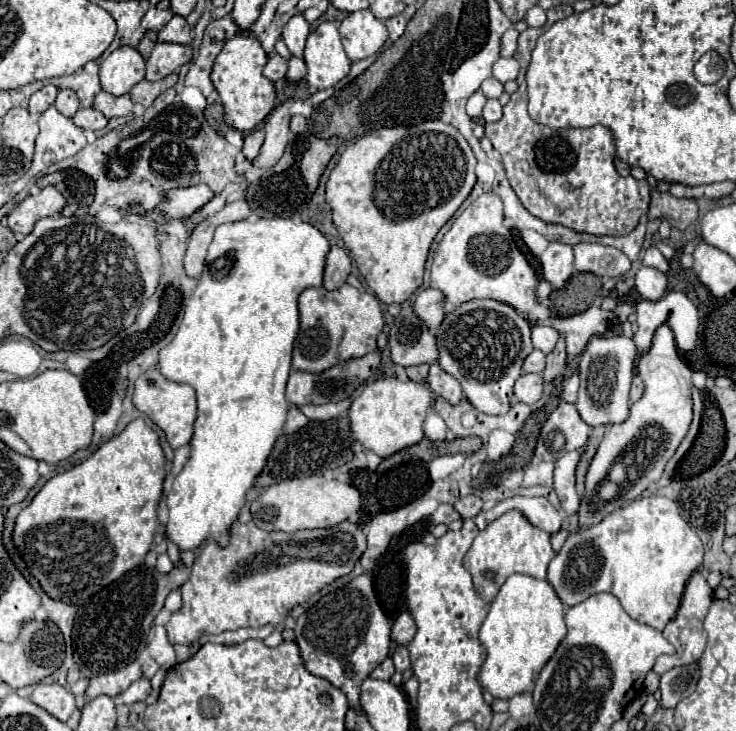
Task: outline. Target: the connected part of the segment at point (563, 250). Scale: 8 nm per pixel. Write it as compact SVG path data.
M550 242L544 254L540 256L542 276L552 284L552 288L562 288L562 284L572 276L574 254L572 248L564 242Z

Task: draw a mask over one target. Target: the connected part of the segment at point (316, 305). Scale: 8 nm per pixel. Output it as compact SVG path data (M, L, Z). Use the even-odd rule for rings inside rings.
M350 284L338 290L308 288L298 298L300 330L294 340L292 368L306 372L324 372L350 358L360 358L376 350L376 338L382 332L382 308L374 294L358 292Z

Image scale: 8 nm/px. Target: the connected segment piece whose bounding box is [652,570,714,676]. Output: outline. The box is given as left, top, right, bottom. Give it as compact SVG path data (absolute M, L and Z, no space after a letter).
M696 570L690 580L686 582L686 590L684 590L684 596L682 596L682 602L680 602L680 608L676 612L676 616L668 622L668 626L664 628L664 638L668 642L674 644L676 648L676 654L674 656L660 656L654 664L654 672L658 676L662 676L664 672L668 672L670 668L676 668L676 666L688 666L692 662L698 662L702 652L704 652L704 646L706 646L706 634L702 634L702 620L706 618L708 614L708 606L712 604L714 600L714 590L708 586L706 582L706 576L702 570Z

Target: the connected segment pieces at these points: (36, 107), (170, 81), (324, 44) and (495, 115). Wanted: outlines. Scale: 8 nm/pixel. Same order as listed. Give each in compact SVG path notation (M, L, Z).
M46 84L46 86L42 86L36 94L32 94L28 112L30 112L30 114L42 114L42 112L46 112L46 110L54 104L56 94L58 94L58 88L56 88L54 84Z
M170 74L158 82L148 82L148 80L142 80L138 82L132 90L130 90L130 96L132 96L132 102L138 102L142 104L144 108L148 108L162 92L166 92L168 88L172 88L174 84L178 82L178 74Z
M322 22L310 36L304 48L308 66L306 80L316 90L332 88L350 72L350 60L344 52L336 24Z
M488 100L484 110L482 110L482 118L484 122L496 122L502 118L502 106L498 100Z

